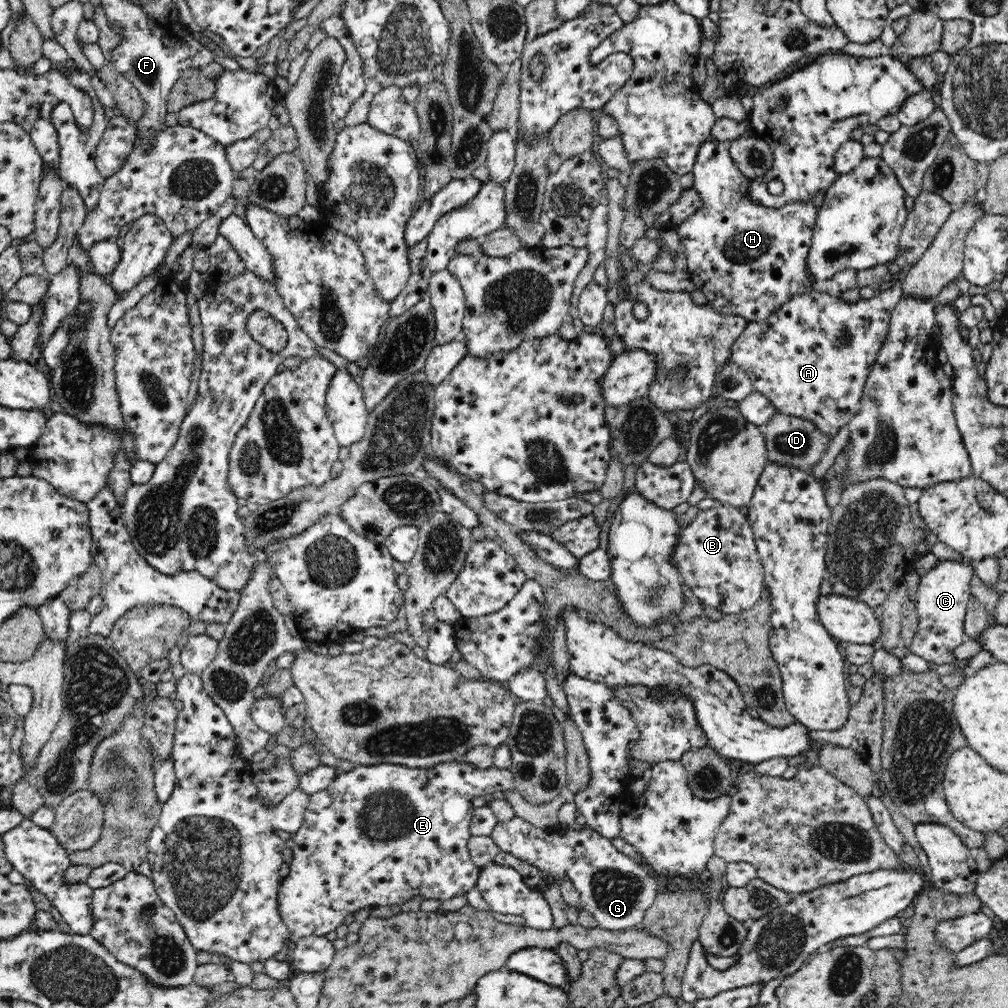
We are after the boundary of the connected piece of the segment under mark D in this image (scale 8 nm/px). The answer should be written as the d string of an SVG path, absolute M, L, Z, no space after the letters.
M777 411L772 420L763 427L767 455L770 462L811 470L823 457L831 443L830 435L820 431L816 423L804 417L792 416Z

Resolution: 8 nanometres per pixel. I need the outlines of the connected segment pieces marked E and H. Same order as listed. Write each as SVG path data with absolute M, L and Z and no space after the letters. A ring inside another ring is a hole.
M444 762L432 768L406 768L397 764L374 764L374 766L356 765L347 772L339 772L326 790L309 795L309 803L304 814L304 824L293 835L295 846L292 848L294 859L289 864L289 875L282 879L279 886L279 913L284 924L290 931L291 938L301 939L303 936L325 936L336 930L344 922L344 917L354 914L357 910L373 906L392 906L404 904L412 896L423 896L425 899L448 900L453 896L465 895L469 888L477 884L480 868L474 865L469 855L467 840L470 831L471 801L476 796L516 790L514 773L510 768L498 768L492 765L487 769L479 769L474 765L462 762Z
M712 137L698 146L696 164L691 175L704 208L700 208L681 224L677 233L686 249L690 279L695 288L704 293L707 302L716 312L743 316L747 322L763 321L790 297L812 290L812 282L806 270L806 257L819 211L812 203L794 202L786 204L784 208L754 206L747 198L748 178L736 167L727 144Z

